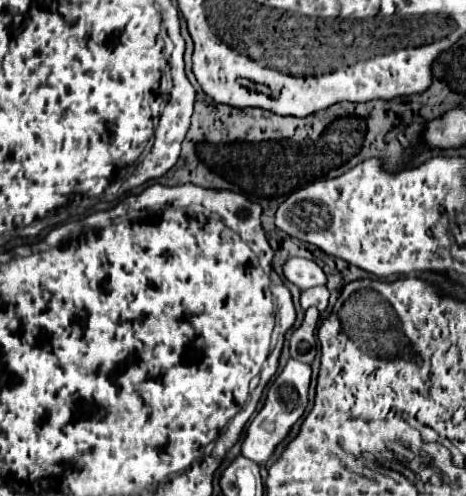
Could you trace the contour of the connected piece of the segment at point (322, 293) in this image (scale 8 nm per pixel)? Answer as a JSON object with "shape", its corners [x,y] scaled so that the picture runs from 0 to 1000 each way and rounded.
{"shape":[[[670,579],[661,587],[648,587],[644,615],[648,615],[652,627],[661,619],[678,619],[678,623],[687,623],[687,631],[695,631],[700,619],[704,619],[704,603],[708,603],[704,579]]]}

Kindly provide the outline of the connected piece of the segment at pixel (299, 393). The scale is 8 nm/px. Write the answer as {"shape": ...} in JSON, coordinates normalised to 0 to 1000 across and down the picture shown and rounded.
{"shape":[[[622,724],[618,736],[609,740],[609,748],[592,760],[592,768],[579,776],[575,784],[575,800],[571,813],[562,821],[562,829],[541,845],[532,869],[528,869],[528,885],[519,893],[519,917],[532,921],[536,929],[562,938],[571,933],[592,901],[618,881],[627,857],[652,837],[657,817],[661,817],[661,776],[665,776],[665,756],[670,744],[644,728]]]}

